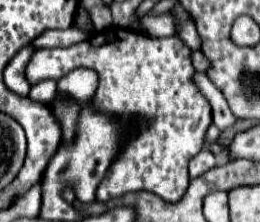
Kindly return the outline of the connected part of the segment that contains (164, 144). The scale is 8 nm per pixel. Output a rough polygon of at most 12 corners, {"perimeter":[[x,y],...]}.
{"perimeter":[[109,27],[37,49],[31,85],[99,73],[95,107],[147,117],[97,189],[175,203],[211,125],[191,49]]}

